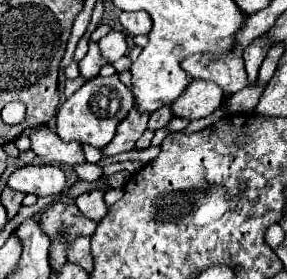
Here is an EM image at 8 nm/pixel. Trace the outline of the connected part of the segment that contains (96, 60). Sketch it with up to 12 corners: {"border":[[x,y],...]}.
{"border":[[90,43],[86,57],[78,63],[84,79],[98,77],[106,65],[98,45]]}

